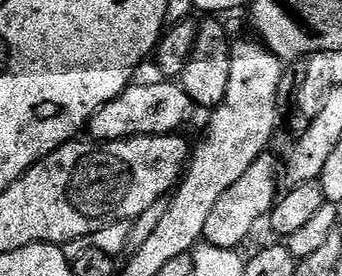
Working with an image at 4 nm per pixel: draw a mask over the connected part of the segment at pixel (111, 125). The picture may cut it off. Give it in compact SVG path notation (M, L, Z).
M159 79L156 85L132 83L117 99L105 103L91 116L89 133L96 142L125 141L128 137L175 135L191 117L193 99L182 84L171 79Z

